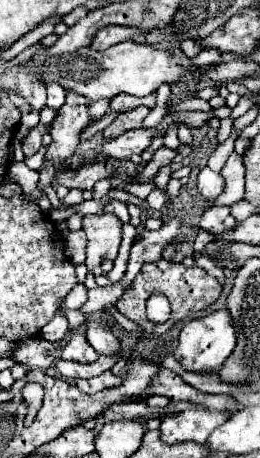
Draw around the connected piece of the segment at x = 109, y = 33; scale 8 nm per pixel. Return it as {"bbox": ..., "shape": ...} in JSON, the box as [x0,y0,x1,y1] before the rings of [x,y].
{"bbox":[90,25,144,51],"shape":[[[110,25],[110,27],[104,27],[96,33],[94,41],[90,47],[94,47],[94,51],[104,51],[106,47],[114,45],[114,43],[120,43],[120,41],[128,41],[128,39],[134,39],[138,43],[144,43],[144,35],[142,31],[138,29],[132,29],[132,27],[116,27],[116,25]]]}

